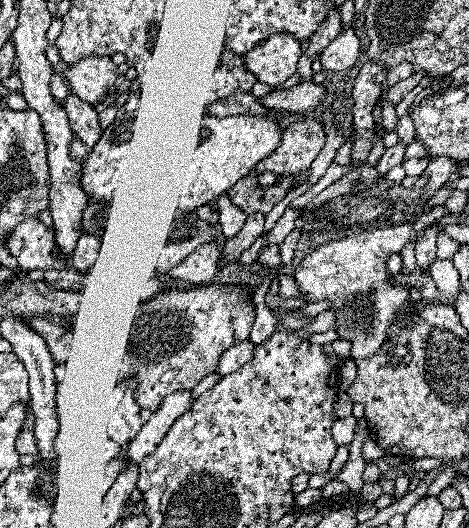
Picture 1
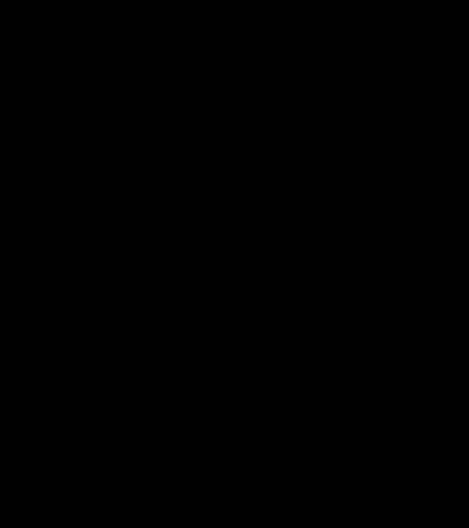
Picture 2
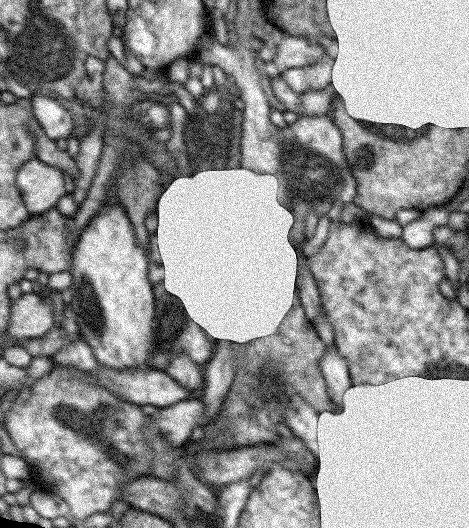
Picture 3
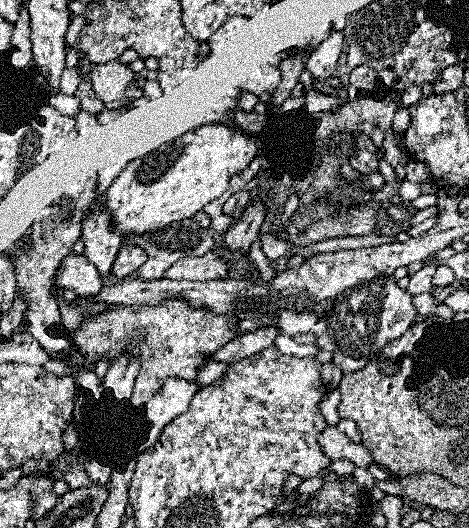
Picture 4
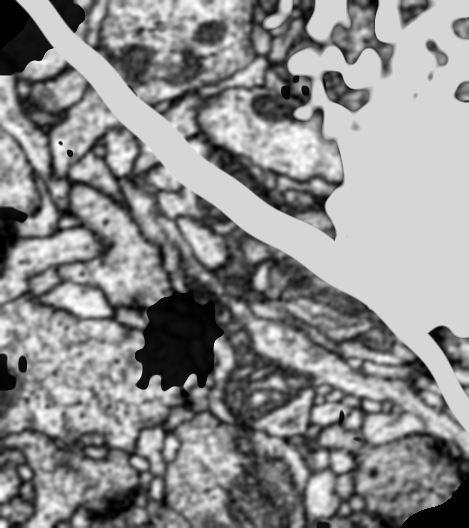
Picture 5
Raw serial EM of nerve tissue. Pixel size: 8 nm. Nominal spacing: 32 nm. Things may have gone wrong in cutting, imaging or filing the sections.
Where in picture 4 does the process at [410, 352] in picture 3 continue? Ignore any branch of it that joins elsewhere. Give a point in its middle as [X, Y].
[194, 497]

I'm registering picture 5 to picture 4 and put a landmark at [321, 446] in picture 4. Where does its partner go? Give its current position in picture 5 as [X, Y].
[139, 436]

